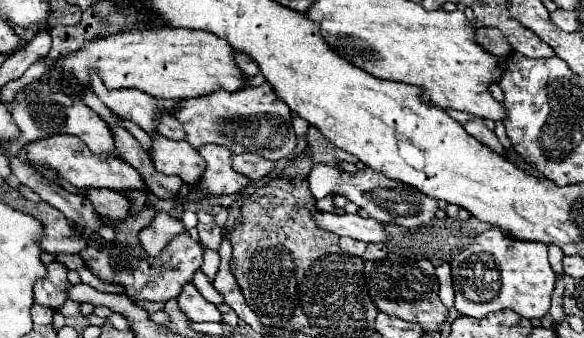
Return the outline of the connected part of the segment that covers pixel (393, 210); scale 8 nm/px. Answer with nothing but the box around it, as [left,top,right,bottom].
[309,166,439,228]

